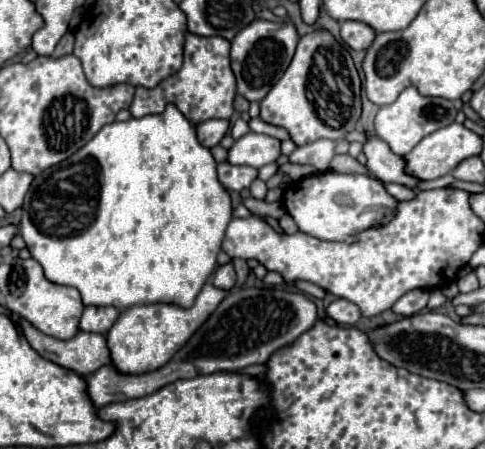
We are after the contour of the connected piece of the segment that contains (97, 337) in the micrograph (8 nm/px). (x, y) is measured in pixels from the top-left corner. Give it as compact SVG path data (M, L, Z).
M20 319L20 325L24 329L28 343L42 357L46 357L66 369L78 371L84 377L88 377L94 371L98 371L100 367L112 363L106 337L100 333L80 331L76 337L72 337L68 341L60 341L60 339L44 335L42 331L38 331L34 325L30 325L24 319Z

